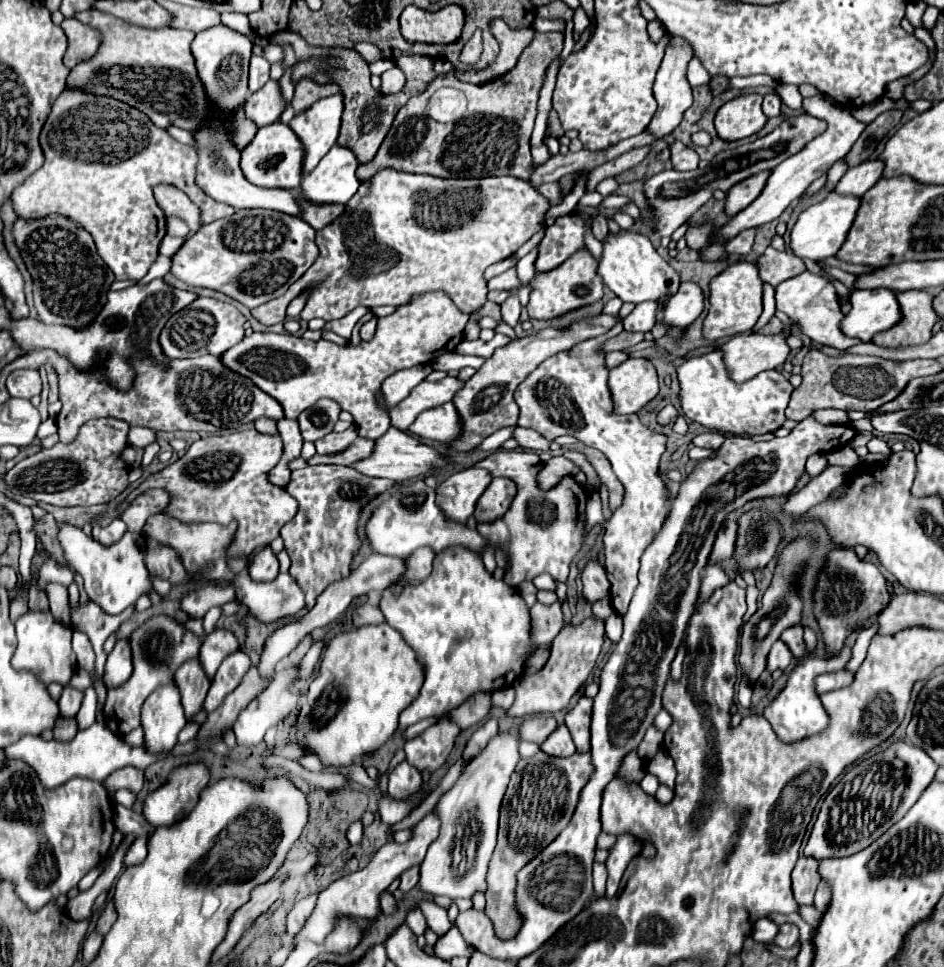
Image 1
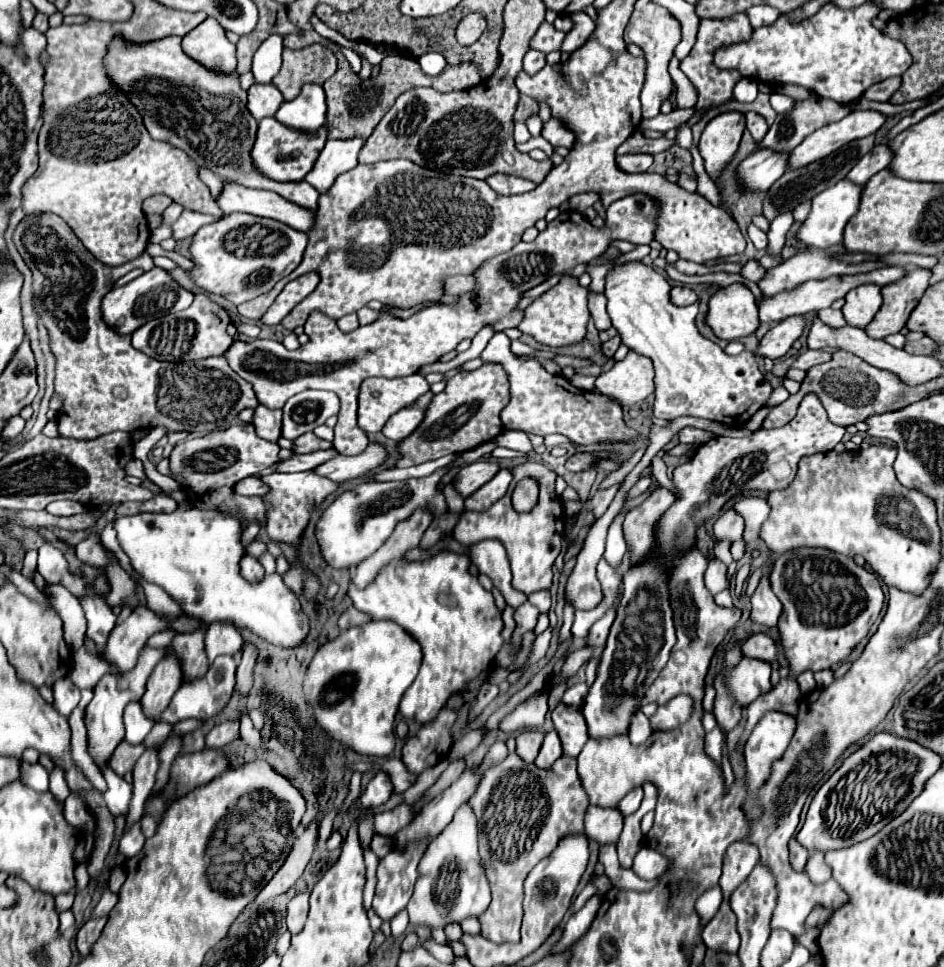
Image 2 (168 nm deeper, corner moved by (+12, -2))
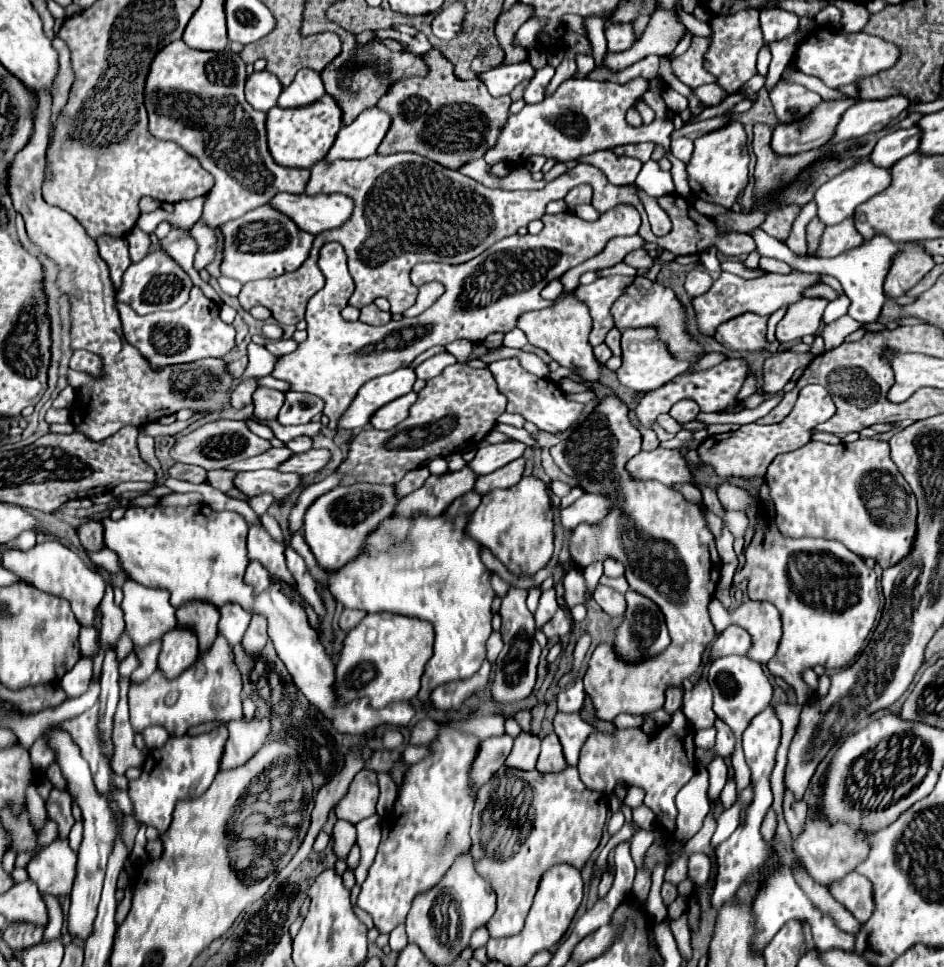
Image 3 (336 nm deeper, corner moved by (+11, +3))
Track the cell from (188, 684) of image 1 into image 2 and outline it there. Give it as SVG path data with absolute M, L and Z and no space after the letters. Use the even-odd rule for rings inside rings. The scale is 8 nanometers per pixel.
M205 626L187 634L175 634L171 648L181 656L183 680L201 678L207 672L209 660L205 658Z

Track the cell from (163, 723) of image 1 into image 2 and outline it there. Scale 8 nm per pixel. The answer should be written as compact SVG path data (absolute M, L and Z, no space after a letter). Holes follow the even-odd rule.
M171 652L169 658L163 658L155 666L153 674L149 676L147 692L141 698L141 704L143 704L145 714L155 720L167 708L167 704L173 698L173 694L181 686L181 682L183 682L181 662L179 662L177 654Z

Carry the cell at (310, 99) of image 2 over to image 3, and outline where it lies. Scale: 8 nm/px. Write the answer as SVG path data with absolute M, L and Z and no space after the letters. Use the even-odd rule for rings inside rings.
M300 69L298 75L294 77L292 85L282 91L278 105L284 109L308 107L308 105L320 101L324 93L326 91L324 91L324 83L322 83L320 75L310 69Z

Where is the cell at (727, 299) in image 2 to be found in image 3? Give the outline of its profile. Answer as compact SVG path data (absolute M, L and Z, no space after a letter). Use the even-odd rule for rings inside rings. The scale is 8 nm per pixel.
M742 313L740 317L734 317L718 325L714 337L726 349L732 351L758 351L758 349L776 351L778 343L766 343L766 321L768 317Z

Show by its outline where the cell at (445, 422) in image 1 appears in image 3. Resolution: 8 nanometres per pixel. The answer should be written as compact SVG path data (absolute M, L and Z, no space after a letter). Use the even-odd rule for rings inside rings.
M412 391L408 395L398 397L398 401L390 401L390 405L384 405L384 409L378 409L378 413L374 413L370 425L380 431L394 429L398 423L402 423L410 415L410 407L414 405L416 399L418 399L418 393Z

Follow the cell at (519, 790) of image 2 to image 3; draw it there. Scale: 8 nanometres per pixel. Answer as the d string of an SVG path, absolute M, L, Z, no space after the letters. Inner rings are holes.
M502 765L492 779L478 789L478 797L472 813L472 857L478 873L492 885L498 895L496 913L488 921L490 937L510 937L522 931L524 919L530 911L538 881L546 869L556 863L572 863L578 869L590 859L592 851L598 847L604 825L608 819L608 803L602 793L586 789L578 777L576 767L566 767L560 773L540 773L538 769L520 771Z

